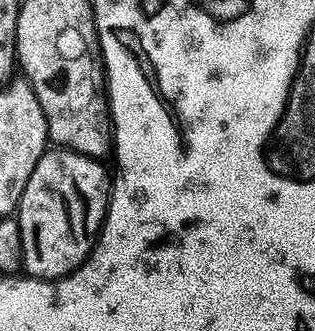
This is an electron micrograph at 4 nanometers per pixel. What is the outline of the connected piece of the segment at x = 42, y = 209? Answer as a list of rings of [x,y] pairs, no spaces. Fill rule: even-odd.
[[[47,149],[36,161],[16,212],[22,234],[22,260],[33,278],[62,279],[90,258],[112,194],[111,176],[106,176],[102,166],[97,159],[65,149]]]

